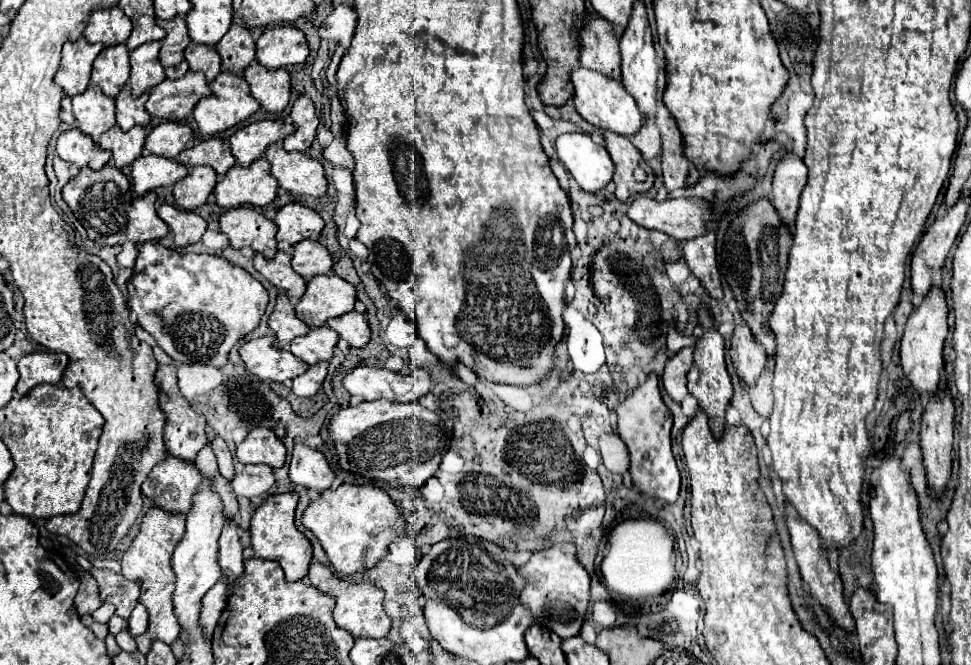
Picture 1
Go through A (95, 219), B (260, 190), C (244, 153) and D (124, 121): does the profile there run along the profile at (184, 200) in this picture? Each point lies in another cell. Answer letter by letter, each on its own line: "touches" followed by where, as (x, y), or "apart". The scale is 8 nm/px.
A: apart
B: touches (215, 185)
C: apart
D: apart

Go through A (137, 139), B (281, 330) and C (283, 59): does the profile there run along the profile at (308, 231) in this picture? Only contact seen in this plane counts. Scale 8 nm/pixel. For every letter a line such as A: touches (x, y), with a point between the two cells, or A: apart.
A: apart
B: apart
C: apart

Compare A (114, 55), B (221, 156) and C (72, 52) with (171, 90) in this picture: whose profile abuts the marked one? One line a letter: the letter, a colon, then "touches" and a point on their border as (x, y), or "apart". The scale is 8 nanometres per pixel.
A: apart
B: apart
C: apart

